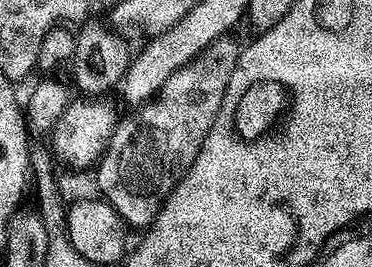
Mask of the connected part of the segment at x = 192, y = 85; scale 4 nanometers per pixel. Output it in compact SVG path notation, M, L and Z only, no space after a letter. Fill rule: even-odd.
M233 36L215 40L202 54L198 54L183 68L175 71L152 100L134 109L130 118L122 117L118 121L117 127L113 129L113 135L109 138L109 145L105 147L101 161L95 167L95 177L98 180L100 197L117 209L126 227L150 226L164 206L169 193L177 187L179 179L191 168L195 156L199 156L199 148L223 104L231 72L235 72L235 64L240 55L241 46Z

